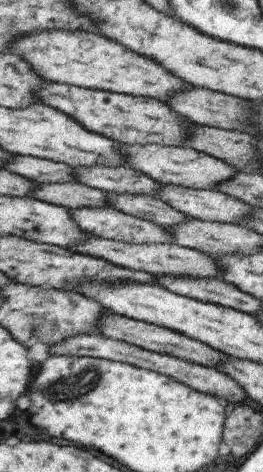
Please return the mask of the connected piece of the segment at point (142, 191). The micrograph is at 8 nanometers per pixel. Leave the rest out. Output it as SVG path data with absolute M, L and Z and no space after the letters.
M78 167L77 182L93 189L117 195L146 195L156 197L159 184L151 177L123 167Z

